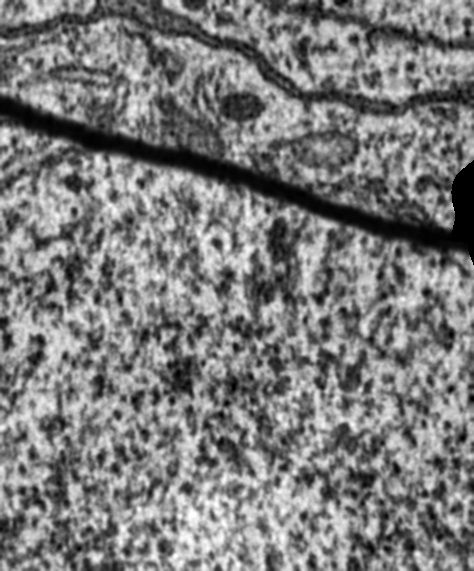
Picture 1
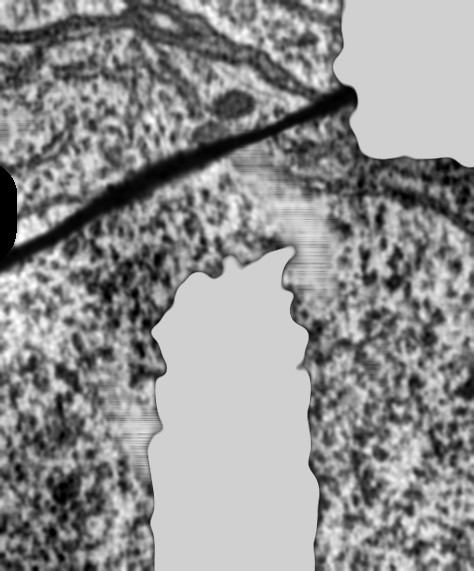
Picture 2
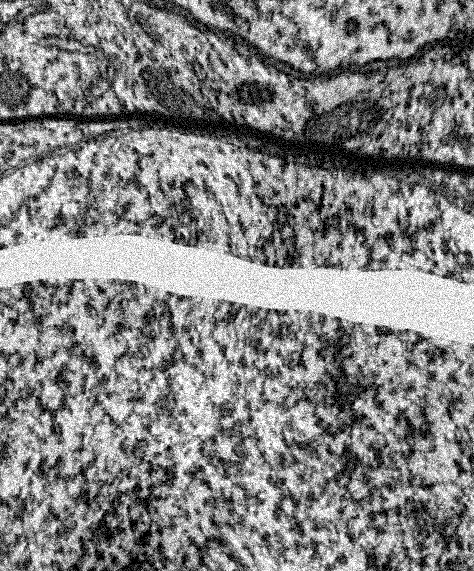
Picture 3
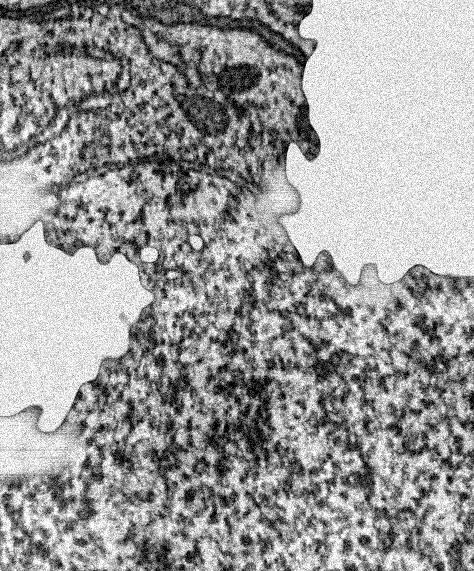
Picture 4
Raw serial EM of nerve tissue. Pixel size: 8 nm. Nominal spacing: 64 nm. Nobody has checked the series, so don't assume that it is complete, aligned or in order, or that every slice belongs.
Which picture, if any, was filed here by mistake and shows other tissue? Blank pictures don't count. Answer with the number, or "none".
none

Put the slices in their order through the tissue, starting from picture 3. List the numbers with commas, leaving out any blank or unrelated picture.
3, 1, 4, 2

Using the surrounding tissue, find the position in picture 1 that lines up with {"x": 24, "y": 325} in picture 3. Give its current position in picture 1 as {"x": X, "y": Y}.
{"x": 27, "y": 309}

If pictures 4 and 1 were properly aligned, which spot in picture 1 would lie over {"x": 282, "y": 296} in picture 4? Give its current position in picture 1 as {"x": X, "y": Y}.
{"x": 290, "y": 280}

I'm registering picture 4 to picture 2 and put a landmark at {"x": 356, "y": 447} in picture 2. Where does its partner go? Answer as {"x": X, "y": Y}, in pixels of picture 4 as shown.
{"x": 359, "y": 454}

